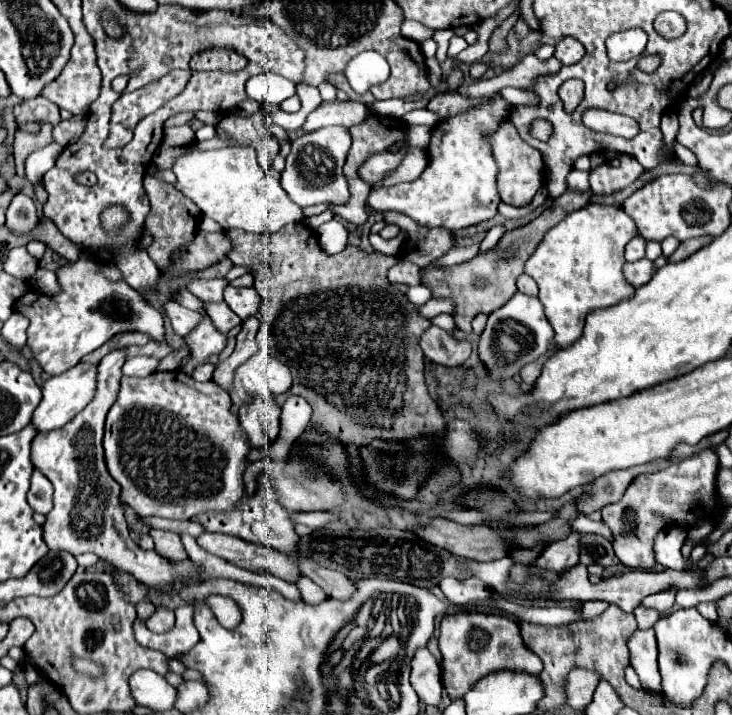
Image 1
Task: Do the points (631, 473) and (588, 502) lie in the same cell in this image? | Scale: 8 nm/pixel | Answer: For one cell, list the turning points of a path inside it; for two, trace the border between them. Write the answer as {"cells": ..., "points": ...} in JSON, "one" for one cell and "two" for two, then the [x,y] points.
{"cells":"one","points":[[615,496]]}

